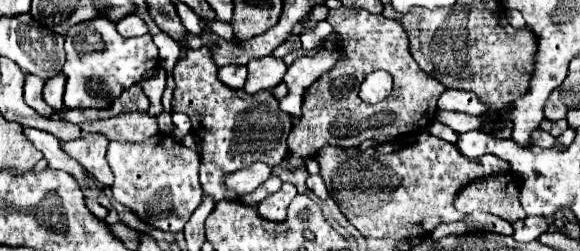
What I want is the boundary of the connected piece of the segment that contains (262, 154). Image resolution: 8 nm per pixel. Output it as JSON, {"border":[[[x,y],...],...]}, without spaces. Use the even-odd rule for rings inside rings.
{"border":[[[206,45],[196,51],[188,51],[186,59],[174,67],[176,89],[172,97],[172,111],[186,113],[192,121],[192,131],[196,131],[204,141],[206,149],[200,163],[200,183],[204,193],[212,195],[215,204],[237,198],[222,183],[222,175],[226,171],[248,167],[254,161],[264,161],[270,167],[276,167],[286,157],[286,139],[290,133],[288,113],[280,111],[278,101],[270,91],[250,95],[246,91],[230,89],[218,81],[216,71],[218,67],[212,63],[212,51]]]}

